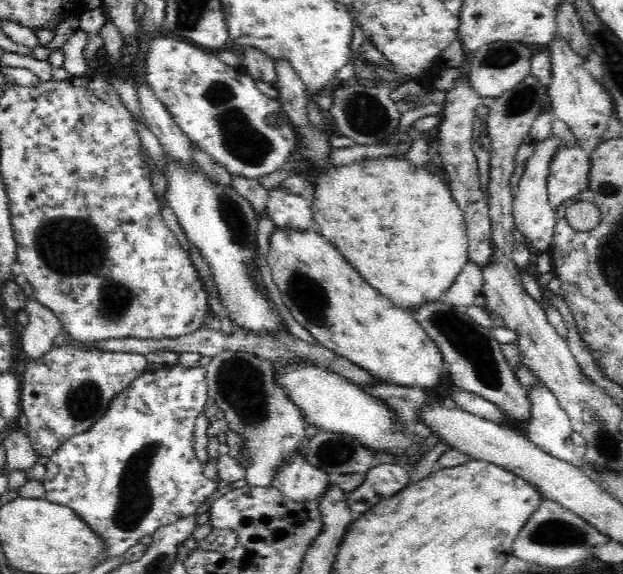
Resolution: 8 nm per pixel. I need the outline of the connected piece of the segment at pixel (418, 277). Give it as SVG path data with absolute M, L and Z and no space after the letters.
M380 157L380 159L368 159L362 163L352 163L352 165L344 165L344 167L332 167L322 176L316 178L313 186L313 200L311 201L311 210L313 211L314 220L320 226L320 233L324 237L328 237L328 241L332 241L336 245L336 249L348 259L348 263L374 287L378 289L384 297L388 297L394 305L405 309L408 313L424 303L430 301L441 301L445 298L444 293L454 281L460 271L465 271L470 264L468 260L469 240L467 237L467 229L463 211L454 201L453 193L449 188L447 180L442 174L430 173L424 167L414 167L410 161L398 159L398 157Z

